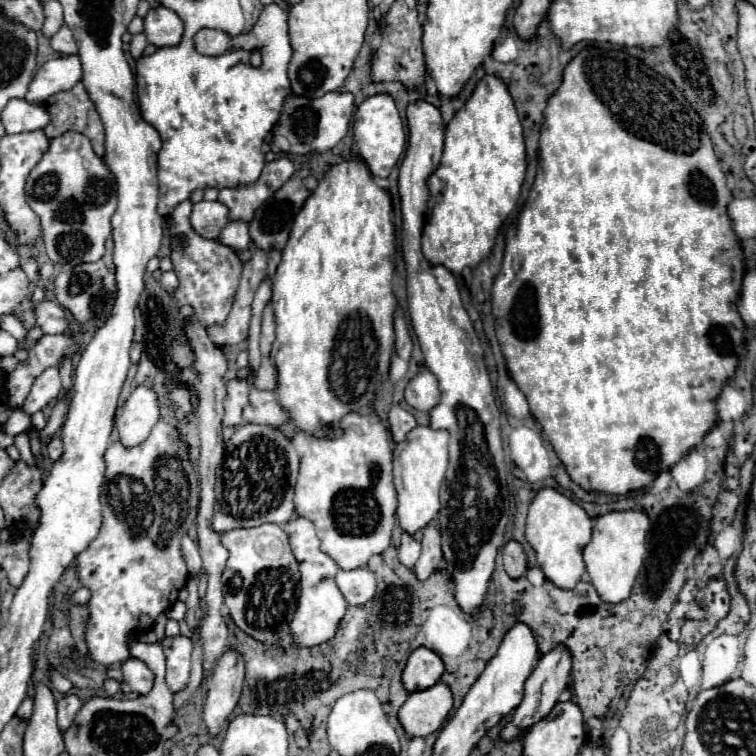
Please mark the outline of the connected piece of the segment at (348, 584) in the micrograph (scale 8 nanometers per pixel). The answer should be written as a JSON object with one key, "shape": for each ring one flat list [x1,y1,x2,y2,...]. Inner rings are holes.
{"shape":[[354,568,354,570,338,570,336,584,344,594,346,602,352,606,366,604,372,600,376,592,376,576,368,568]]}

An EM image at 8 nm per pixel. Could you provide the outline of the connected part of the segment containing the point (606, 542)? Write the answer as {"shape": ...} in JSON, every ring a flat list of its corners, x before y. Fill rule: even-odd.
{"shape":[[610,512,594,520,592,542,584,548,584,564,590,576,590,584,596,588,602,602,620,604,630,598,632,586,640,574,646,556,646,532,650,520,644,512]]}

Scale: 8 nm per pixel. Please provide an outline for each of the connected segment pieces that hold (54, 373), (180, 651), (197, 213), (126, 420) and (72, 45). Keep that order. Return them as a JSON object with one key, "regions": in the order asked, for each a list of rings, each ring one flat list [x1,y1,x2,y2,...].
{"regions":[[[48,368,44,370,32,384,32,392,28,394,26,402,24,402,24,412,26,414,34,414,38,410,42,410,50,400,54,400,62,390,62,382,60,382,60,372,58,368]],[[174,636,164,638,160,644,166,654,166,684,172,692,180,692,188,686,190,680,192,640,184,636]],[[200,200,192,206,190,224,194,232,200,234,202,238,216,240,220,236,220,230,228,224,228,208,218,200,214,202]],[[136,386,122,410,116,416,116,430,124,446,138,446,150,434,152,426,160,418,158,396,150,386]],[[62,26,62,28,54,34,54,38,52,38,50,42,52,42,52,48,54,48,56,52,60,52,60,54,70,56,70,54,76,54,76,52,78,52,76,40,72,38,72,32,70,32,68,26]]]}

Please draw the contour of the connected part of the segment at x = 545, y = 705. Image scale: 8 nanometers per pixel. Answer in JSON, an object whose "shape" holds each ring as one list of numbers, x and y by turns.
{"shape":[[564,646,554,648,550,654,544,654,536,668,532,670,532,674,526,680,526,688,524,688,524,700,520,702,520,706,514,710,514,716,510,718,510,722,500,730,500,738,506,742,518,740,520,736,526,734,526,730,530,726,534,726,536,722,540,722,542,718,546,718,550,714,550,710,556,706,560,694,566,690,568,686,568,676,570,676,570,668,572,668,572,656]]}

